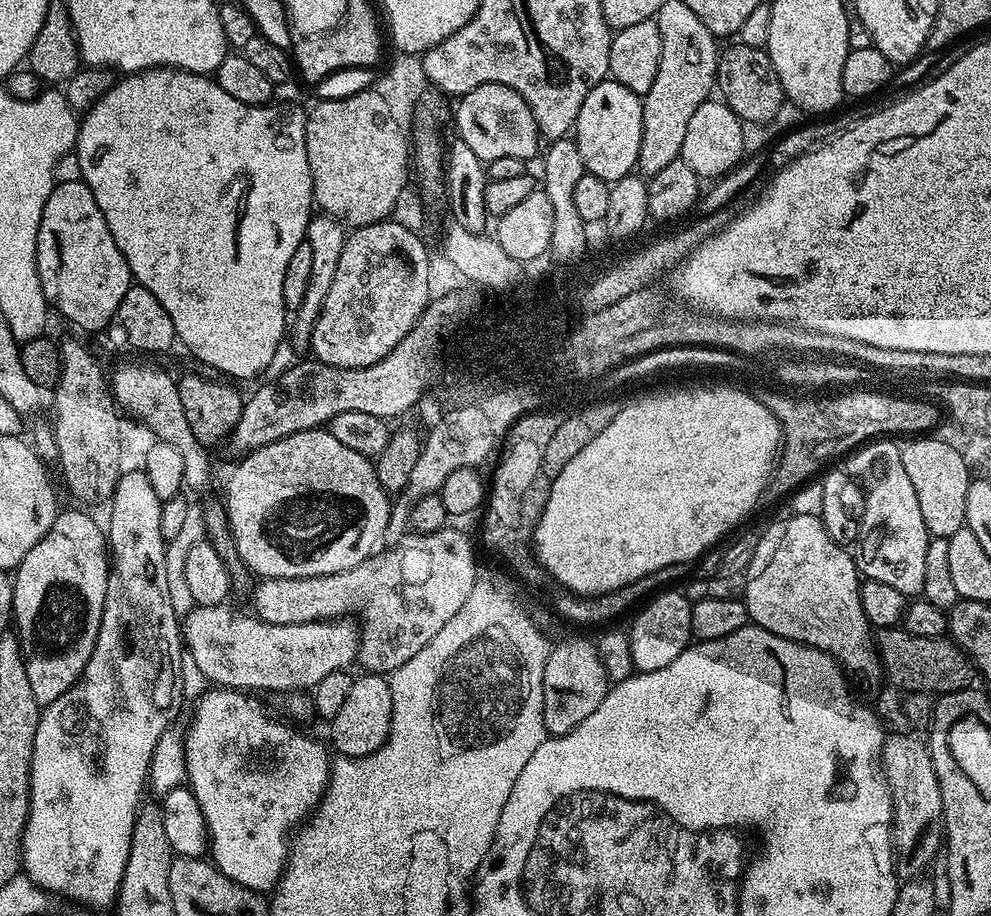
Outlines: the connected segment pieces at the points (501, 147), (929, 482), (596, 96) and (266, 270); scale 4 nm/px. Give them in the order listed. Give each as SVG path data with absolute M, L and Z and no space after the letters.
M477 84L459 99L456 110L458 138L485 164L497 158L518 158L531 161L532 155L539 153L541 125L534 118L530 106L518 94L505 84Z
M909 439L905 448L899 449L902 467L906 470L918 494L918 510L922 510L922 522L926 522L929 537L950 537L965 527L966 490L970 483L970 470L963 461L959 447L947 444L944 440Z
M611 78L604 79L601 84L594 86L594 90L590 90L590 94L586 94L586 102L582 102L574 117L574 139L587 175L609 182L633 175L638 150L642 146L643 105L641 97Z
M148 68L144 72L128 74L123 78L117 79L115 86L90 111L83 113L82 119L79 121L79 132L74 149L78 162L82 166L80 178L94 194L94 202L98 202L98 210L102 210L102 218L106 218L106 226L110 226L110 234L114 234L114 243L118 246L118 250L122 250L122 258L126 258L126 266L130 266L133 281L146 290L150 290L150 294L154 294L154 298L158 298L158 302L162 302L162 306L166 306L166 314L170 314L170 322L174 322L176 338L181 345L184 343L202 363L209 364L210 367L217 368L218 371L225 372L226 375L233 376L236 380L248 380L251 376L256 376L259 372L266 371L271 366L272 359L275 358L276 351L280 348L280 343L286 340L286 320L284 324L286 309L282 302L282 277L286 274L286 262L290 262L294 250L298 250L298 246L305 243L308 224L314 215L310 162L306 158L305 109L303 107L301 109L295 108L292 104L276 103L269 102L258 106L250 106L246 102L238 102L238 98L234 98L231 94L226 94L226 90L222 90L222 86L218 86L215 79L208 74L184 72L181 68Z

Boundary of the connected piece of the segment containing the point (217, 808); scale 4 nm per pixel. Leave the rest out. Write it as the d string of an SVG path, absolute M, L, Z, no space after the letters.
M209 687L195 701L196 709L192 712L192 721L188 724L188 729L183 729L184 738L184 770L186 773L187 787L192 789L194 798L198 798L198 806L202 806L202 818L206 818L208 827L208 847L210 849L211 863L216 865L218 871L226 874L238 886L246 886L250 890L261 894L268 894L280 883L281 876L284 875L285 867L288 863L290 851L290 837L295 833L301 824L305 823L316 810L316 805L324 796L324 791L328 785L328 775L332 769L330 763L329 749L319 744L312 736L307 736L300 728L295 728L287 719L272 720L272 716L255 700L255 695L249 694L239 688Z

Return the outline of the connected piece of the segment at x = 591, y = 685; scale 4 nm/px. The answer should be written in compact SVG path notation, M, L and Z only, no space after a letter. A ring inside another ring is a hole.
M564 640L561 644L553 643L548 649L548 657L542 670L542 714L544 715L544 730L548 736L570 734L574 726L582 726L598 706L602 706L602 698L606 698L610 681L602 666L602 658L598 658L595 643L589 640Z

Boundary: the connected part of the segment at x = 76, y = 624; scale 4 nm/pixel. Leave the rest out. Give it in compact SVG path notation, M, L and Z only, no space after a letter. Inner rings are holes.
M76 508L69 512L57 511L42 542L38 542L38 546L34 546L34 550L30 550L30 554L26 554L26 558L22 558L22 562L14 569L14 628L20 637L20 647L24 650L26 675L30 678L34 698L38 698L41 706L54 702L67 688L71 688L82 674L86 662L90 662L90 654L94 654L94 642L98 642L102 606L106 602L110 567L106 532L101 521L99 524L88 513L91 511Z

